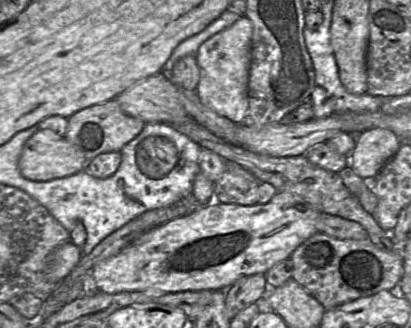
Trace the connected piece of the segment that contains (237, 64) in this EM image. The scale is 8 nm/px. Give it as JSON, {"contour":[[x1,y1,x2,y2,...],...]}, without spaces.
{"contour":[[241,16,230,27,203,42,195,53,200,79,195,92,200,101,236,124,242,123,248,110,248,81,253,25]]}

